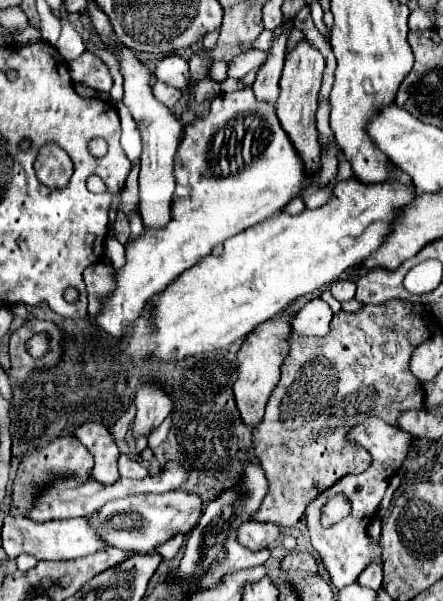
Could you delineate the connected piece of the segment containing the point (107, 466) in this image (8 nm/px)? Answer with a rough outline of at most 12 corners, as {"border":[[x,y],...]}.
{"border":[[86,422],[74,436],[96,458],[94,480],[118,480],[118,446],[104,424]]}

